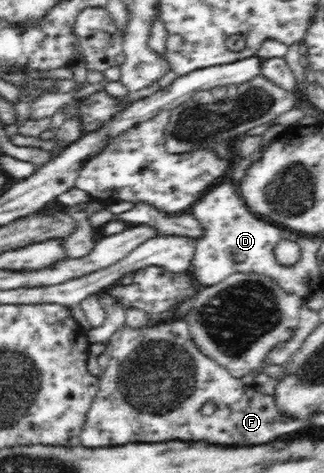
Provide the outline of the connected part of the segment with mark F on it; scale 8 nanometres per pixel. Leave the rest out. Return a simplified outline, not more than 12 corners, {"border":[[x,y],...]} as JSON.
{"border":[[183,318],[111,336],[83,446],[301,432]]}

